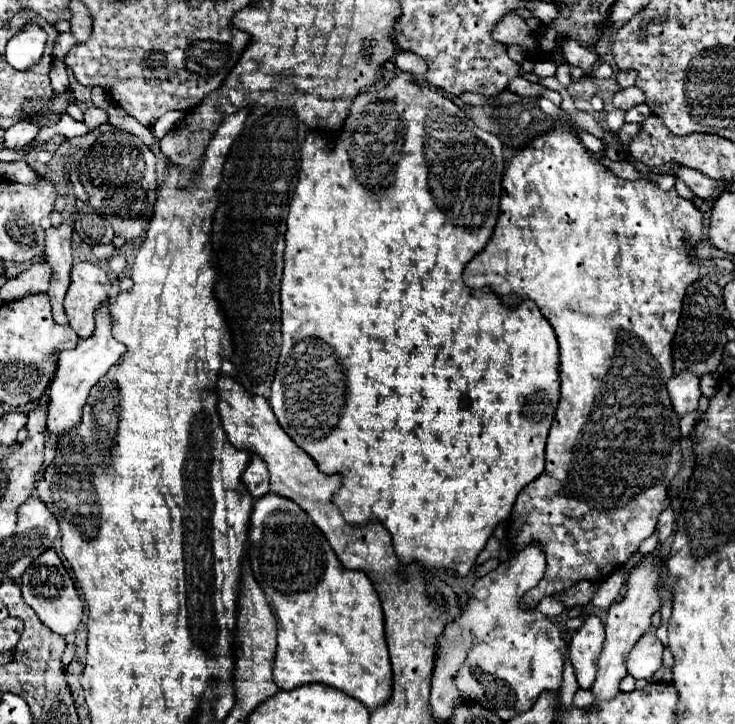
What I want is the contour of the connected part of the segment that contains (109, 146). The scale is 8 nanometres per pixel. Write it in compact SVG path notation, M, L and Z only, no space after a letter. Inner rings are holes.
M110 123L96 127L86 139L88 147L80 159L78 173L86 193L90 195L88 205L106 217L112 217L112 229L116 235L134 241L146 231L158 197L158 161L150 147L146 147L136 135L120 131Z

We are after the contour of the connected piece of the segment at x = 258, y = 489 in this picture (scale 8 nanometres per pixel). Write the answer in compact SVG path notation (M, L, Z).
M250 457L250 463L242 475L242 483L254 499L260 499L268 493L268 469L260 457Z

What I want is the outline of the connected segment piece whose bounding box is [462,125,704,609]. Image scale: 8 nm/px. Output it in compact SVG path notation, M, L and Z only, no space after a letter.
M570 125L558 127L550 133L544 133L536 139L532 139L526 149L522 149L516 157L512 157L512 161L508 163L508 167L504 171L498 225L496 225L494 235L492 235L490 243L486 245L486 249L482 253L478 253L472 259L472 263L466 265L462 279L470 289L488 287L508 307L516 307L518 299L520 301L524 301L524 299L534 301L538 305L538 309L542 311L542 315L552 325L556 339L558 339L558 347L560 347L560 403L558 403L558 409L554 413L554 423L552 423L548 443L546 443L546 469L536 481L532 481L530 485L526 485L520 491L516 505L512 509L512 515L510 515L512 525L508 525L508 541L510 541L512 553L518 553L532 543L538 543L546 555L546 571L544 571L542 581L524 595L524 603L528 609L536 609L540 599L568 591L578 581L586 579L586 581L598 583L598 581L606 579L608 575L612 575L618 567L622 567L638 551L638 545L654 533L660 513L664 509L668 509L668 505L670 505L666 489L682 465L682 449L680 449L680 425L678 425L680 417L672 411L672 403L670 403L670 397L666 391L666 381L674 375L674 371L672 371L672 339L676 335L676 327L680 321L682 299L686 295L686 289L694 281L698 281L698 277L700 277L700 267L696 263L690 263L690 259L688 259L688 245L682 239L684 229L690 229L690 241L698 241L704 233L702 215L692 205L692 201L678 197L676 189L666 193L656 183L646 181L646 179L636 179L636 181L618 179L596 157L592 157L584 149L584 145L578 141L578 137Z

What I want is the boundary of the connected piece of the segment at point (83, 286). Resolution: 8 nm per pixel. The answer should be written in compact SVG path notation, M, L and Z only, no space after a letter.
M76 263L70 273L70 287L64 299L68 325L78 337L94 333L94 309L108 301L110 281L106 273L92 263Z

